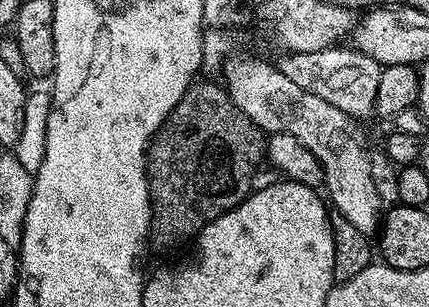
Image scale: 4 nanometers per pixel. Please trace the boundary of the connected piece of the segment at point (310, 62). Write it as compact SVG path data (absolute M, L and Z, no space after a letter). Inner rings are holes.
M336 44L317 52L288 53L283 59L278 59L277 65L282 74L293 80L293 84L305 88L305 92L313 92L321 100L329 100L333 108L341 108L341 112L345 112L350 118L362 120L372 117L375 114L377 84L381 84L383 67L377 60L365 56L359 50L342 50L343 48Z

